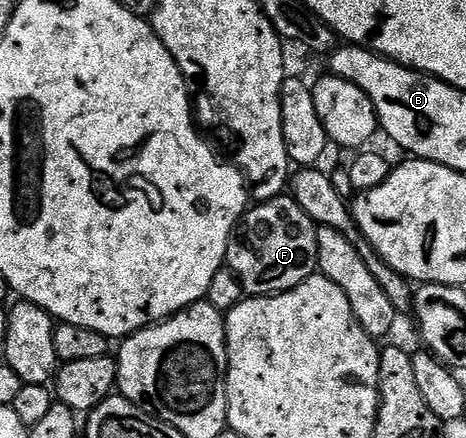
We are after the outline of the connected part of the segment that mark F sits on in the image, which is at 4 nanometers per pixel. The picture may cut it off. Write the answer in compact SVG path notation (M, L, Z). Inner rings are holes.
M292 197L267 199L250 206L241 217L241 222L229 239L228 266L233 266L237 279L241 282L244 294L249 297L279 295L283 291L292 291L303 280L317 271L317 229L313 222Z

